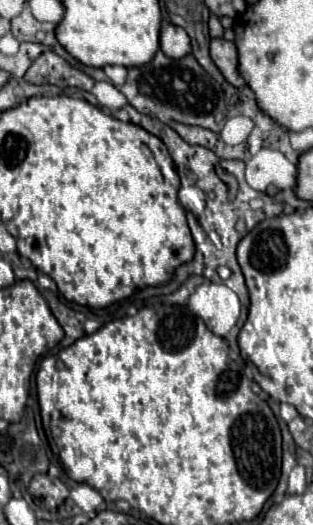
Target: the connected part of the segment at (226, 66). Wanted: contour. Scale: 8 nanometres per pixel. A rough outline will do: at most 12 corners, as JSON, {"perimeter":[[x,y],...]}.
{"perimeter":[[222,37],[210,41],[210,55],[230,85],[244,85],[238,51]]}

